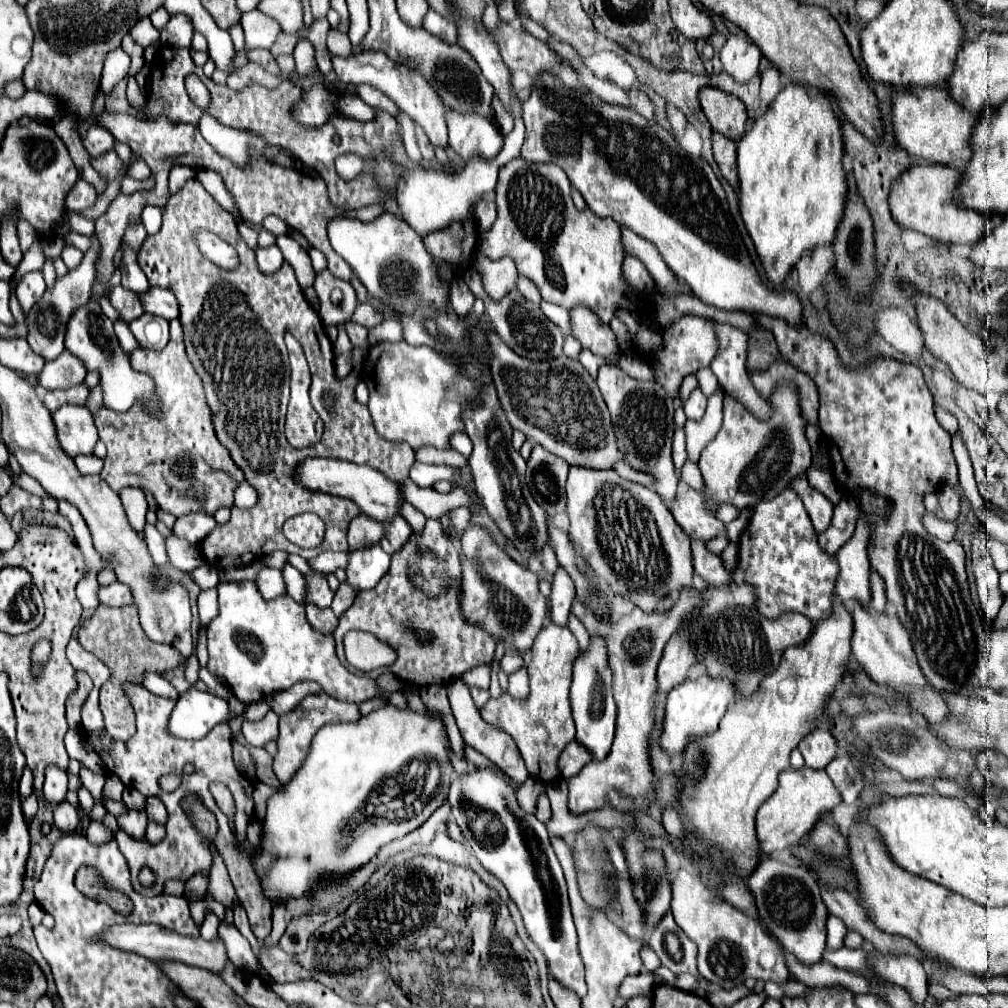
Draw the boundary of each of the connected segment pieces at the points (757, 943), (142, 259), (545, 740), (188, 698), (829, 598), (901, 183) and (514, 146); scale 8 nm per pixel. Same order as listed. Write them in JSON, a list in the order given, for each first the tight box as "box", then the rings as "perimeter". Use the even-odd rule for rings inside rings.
[{"box":[671,869,795,989],"perimeter":[[[681,869],[673,879],[671,911],[675,923],[697,943],[697,969],[711,985],[733,989],[741,987],[747,977],[773,983],[795,981],[795,975],[785,965],[781,947],[763,931],[757,919],[743,915],[725,901],[713,899],[713,893],[701,883],[701,879],[687,869]]]},{"box":[137,179,415,569],"perimeter":[[[189,179],[179,193],[167,199],[163,207],[163,227],[157,235],[145,239],[137,253],[137,263],[147,275],[151,287],[171,289],[177,295],[187,355],[203,379],[217,437],[245,473],[245,481],[259,493],[255,507],[231,509],[231,521],[217,525],[201,543],[205,563],[215,569],[243,567],[277,549],[299,553],[303,559],[311,559],[321,551],[349,551],[347,529],[349,521],[361,513],[359,507],[341,497],[307,491],[293,481],[291,471],[307,457],[329,457],[369,465],[379,469],[391,481],[401,483],[409,477],[415,451],[407,443],[391,443],[377,435],[369,409],[355,401],[358,375],[353,374],[359,373],[352,372],[341,380],[335,377],[333,345],[323,331],[319,315],[313,311],[299,287],[293,269],[283,263],[283,267],[273,275],[261,273],[255,261],[255,251],[249,249],[237,233],[235,219],[197,179]],[[197,229],[207,229],[235,247],[239,253],[239,267],[225,271],[205,259],[195,247]],[[287,331],[295,335],[303,347],[313,377],[311,403],[325,423],[321,441],[305,449],[293,449],[283,435],[291,375],[283,341]],[[323,393],[331,393],[341,407],[327,411],[323,407]],[[305,511],[311,511],[325,521],[325,541],[317,549],[299,549],[289,543],[281,531],[283,521]]]},{"box":[481,623,581,783],"perimeter":[[[549,623],[535,637],[535,643],[531,647],[531,661],[527,665],[529,687],[531,687],[529,697],[525,701],[517,701],[507,693],[503,693],[497,699],[489,699],[481,707],[481,717],[487,723],[501,727],[513,737],[521,755],[525,755],[525,765],[529,775],[545,783],[559,777],[557,757],[561,755],[565,745],[575,739],[573,717],[569,707],[569,687],[571,687],[573,663],[579,655],[581,649],[573,633],[567,627]]]},{"box":[169,689,229,739],"perimeter":[[[189,689],[177,699],[169,721],[169,733],[183,739],[201,739],[217,723],[229,723],[229,705],[225,699],[197,689]]]},{"box":[733,489,839,623],"perimeter":[[[785,489],[775,499],[753,507],[753,515],[739,537],[739,559],[733,581],[737,585],[749,583],[755,589],[755,607],[763,617],[777,619],[783,613],[797,611],[813,623],[827,619],[837,597],[837,575],[839,565],[835,555],[819,547],[817,531],[793,491]]]},{"box":[889,163,991,245],"perimeter":[[[933,163],[911,165],[891,187],[889,209],[893,219],[901,227],[919,231],[937,243],[945,243],[945,245],[977,243],[977,239],[985,235],[991,217],[977,215],[977,211],[959,209],[953,203],[953,189],[959,181],[961,181],[961,173],[955,169],[933,165]]]},{"box":[397,119,525,235],"perimeter":[[[517,119],[515,129],[505,137],[505,143],[501,147],[499,155],[503,159],[489,159],[489,161],[473,159],[473,163],[467,163],[465,169],[457,175],[445,175],[443,171],[409,171],[409,175],[403,175],[397,187],[397,201],[405,219],[409,219],[407,223],[419,235],[423,235],[425,231],[435,231],[445,227],[449,219],[459,219],[461,215],[473,215],[475,201],[495,189],[497,171],[505,167],[509,161],[513,161],[515,157],[519,157],[523,139],[525,139],[525,127],[521,119]]]}]

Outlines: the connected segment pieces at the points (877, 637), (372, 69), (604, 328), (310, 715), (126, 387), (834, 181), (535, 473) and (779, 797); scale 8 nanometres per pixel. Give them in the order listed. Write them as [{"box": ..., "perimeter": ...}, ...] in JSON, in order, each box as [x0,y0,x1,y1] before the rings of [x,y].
[{"box":[851,603,927,687],"perimeter":[[[855,603],[851,607],[853,619],[853,635],[851,635],[851,659],[863,667],[863,671],[875,683],[893,683],[893,687],[927,687],[915,651],[911,647],[909,633],[901,625],[899,619],[889,617],[885,613],[873,613],[871,609]]]},{"box":[329,53,447,147],"perimeter":[[[329,53],[331,65],[337,73],[337,77],[343,83],[369,83],[373,87],[377,87],[379,91],[383,91],[389,99],[393,99],[393,103],[397,103],[397,107],[405,113],[409,113],[409,117],[413,121],[417,121],[429,141],[435,147],[447,147],[447,135],[445,135],[445,109],[441,107],[441,103],[437,103],[437,95],[433,95],[433,87],[429,87],[425,83],[425,79],[421,79],[421,75],[417,75],[417,71],[409,71],[407,67],[397,67],[397,63],[393,63],[387,55],[381,53],[361,53],[361,55],[347,55],[347,57],[339,57]]]},{"box":[569,307,617,357],"perimeter":[[[575,307],[569,311],[571,317],[571,335],[589,351],[595,355],[607,357],[617,355],[617,339],[609,325],[601,323],[597,315],[593,315],[591,309],[587,307]]]},{"box":[273,693,361,783],"perimeter":[[[315,693],[307,695],[293,711],[281,715],[279,719],[279,739],[277,739],[277,755],[273,757],[273,771],[281,783],[287,783],[297,767],[301,767],[301,759],[305,757],[305,751],[309,751],[309,743],[313,735],[329,723],[343,723],[343,721],[357,721],[361,717],[357,703],[343,703],[327,693]]]},{"box":[65,301,161,417],"perimeter":[[[97,301],[89,303],[89,307],[81,307],[81,311],[77,311],[77,315],[73,315],[73,319],[69,321],[69,327],[67,327],[65,347],[77,359],[81,359],[81,363],[85,365],[87,371],[97,371],[99,373],[99,387],[103,391],[105,407],[109,407],[117,413],[125,413],[135,403],[139,403],[145,411],[149,411],[149,415],[157,417],[161,413],[161,403],[157,399],[153,379],[147,373],[139,373],[131,367],[129,355],[121,349],[121,345],[115,337],[111,319],[107,319],[101,313],[101,307],[99,307]]]},{"box":[737,83,847,287],"perimeter":[[[789,83],[779,91],[773,107],[769,107],[767,113],[753,123],[751,131],[747,131],[737,143],[739,211],[765,269],[765,277],[775,287],[783,285],[803,253],[829,245],[841,221],[847,199],[847,179],[841,163],[841,121],[835,111],[837,105],[833,103],[833,97],[819,93],[811,99],[801,85]]]},{"box":[527,445,569,517],"perimeter":[[[541,445],[533,447],[533,453],[527,461],[529,471],[529,491],[539,507],[555,517],[565,511],[565,481],[569,465],[555,455],[549,455]]]},{"box":[757,767,841,855],"perimeter":[[[801,767],[797,769],[787,769],[779,775],[779,789],[775,795],[771,795],[757,811],[757,839],[761,843],[761,849],[765,855],[771,855],[775,851],[789,849],[797,845],[803,837],[807,837],[817,821],[825,815],[831,813],[837,805],[841,803],[841,795],[827,777],[823,769],[809,769]]]}]

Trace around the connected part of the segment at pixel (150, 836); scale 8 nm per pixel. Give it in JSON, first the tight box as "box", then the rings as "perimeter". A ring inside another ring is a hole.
{"box":[146,820,165,844],"perimeter":[[[149,820],[146,829],[146,839],[152,844],[156,844],[165,837],[165,826]]]}

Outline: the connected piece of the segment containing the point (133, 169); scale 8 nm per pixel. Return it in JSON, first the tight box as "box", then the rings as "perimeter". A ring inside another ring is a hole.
{"box":[127,161,151,181],"perimeter":[[[135,161],[135,163],[127,169],[127,175],[129,175],[131,179],[139,179],[139,181],[143,181],[143,179],[147,179],[147,177],[151,175],[151,171],[149,171],[147,163],[143,163],[143,161]]]}

